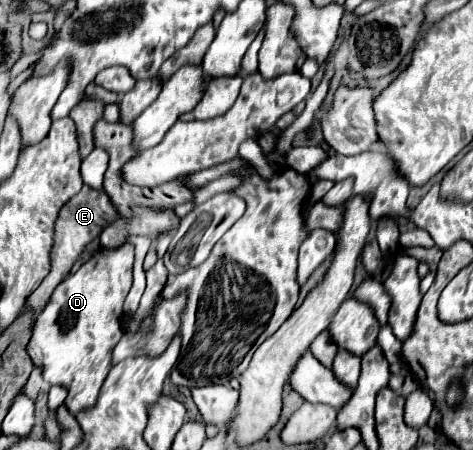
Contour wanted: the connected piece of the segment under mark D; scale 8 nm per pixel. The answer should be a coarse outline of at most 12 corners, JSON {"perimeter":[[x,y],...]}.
{"perimeter":[[133,244],[103,248],[53,290],[27,354],[95,404],[123,336]]}

